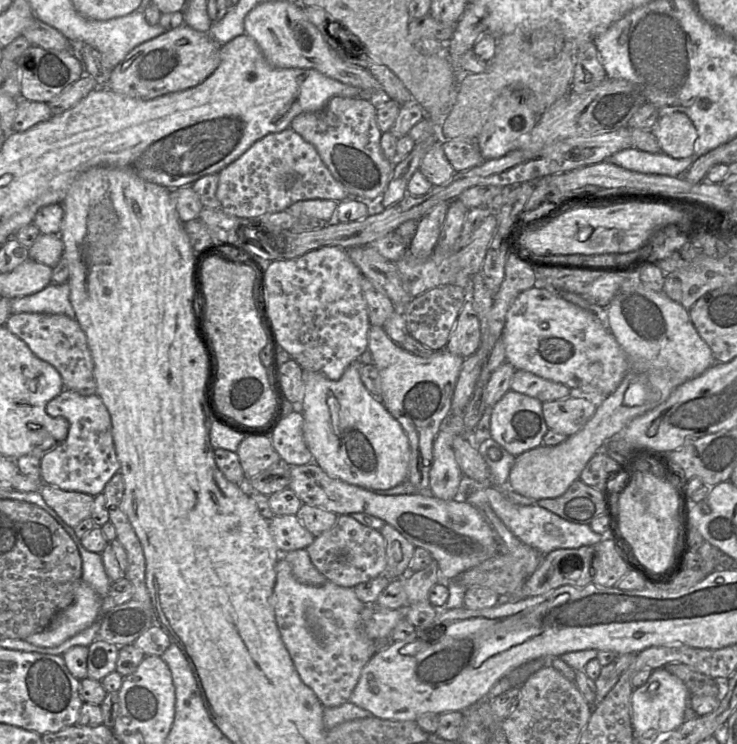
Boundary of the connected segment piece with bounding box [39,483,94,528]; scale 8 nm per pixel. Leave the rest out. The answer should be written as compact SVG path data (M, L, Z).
M43 483L39 492L45 503L71 528L91 516L94 497L75 491L65 491Z

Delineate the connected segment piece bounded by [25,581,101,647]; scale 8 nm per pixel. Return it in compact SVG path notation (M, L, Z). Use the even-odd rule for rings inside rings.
M81 581L73 603L57 613L43 631L34 633L25 640L35 646L56 647L98 620L100 606L101 597L91 586Z

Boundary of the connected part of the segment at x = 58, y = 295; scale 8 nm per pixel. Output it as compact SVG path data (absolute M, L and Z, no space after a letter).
M68 282L59 285L50 283L37 293L11 299L11 314L22 312L63 314L74 318Z

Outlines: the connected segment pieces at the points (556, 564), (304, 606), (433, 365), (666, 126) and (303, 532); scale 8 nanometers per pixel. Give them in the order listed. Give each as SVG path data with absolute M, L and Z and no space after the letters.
M594 546L557 549L544 555L522 588L524 598L541 596L565 585L584 587L592 583Z
M283 557L279 558L274 586L276 623L301 680L315 693L324 708L338 707L349 701L363 668L376 654L374 641L364 634L361 626L361 613L365 606L353 588L342 587L331 581L320 586L299 582L293 575L289 562Z
M370 325L368 349L381 381L379 399L400 423L409 439L410 467L408 481L420 493L429 492L432 451L439 429L451 413L451 403L464 358L445 348L429 357L419 357L404 350L389 338L382 326Z
M672 112L660 116L652 133L661 152L674 159L688 158L694 154L697 130L691 119L682 112Z
M296 515L273 516L267 520L275 543L281 552L306 549L315 539Z

